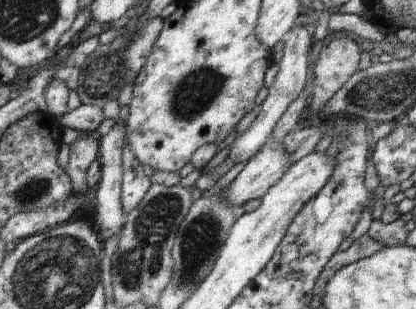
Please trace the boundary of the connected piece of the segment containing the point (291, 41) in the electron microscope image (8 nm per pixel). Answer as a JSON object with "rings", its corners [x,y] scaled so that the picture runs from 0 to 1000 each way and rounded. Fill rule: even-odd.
{"rings":[[[721,52],[721,84],[712,84],[707,97],[697,97],[688,117],[683,117],[683,136],[688,136],[688,155],[683,155],[683,188],[678,188],[678,201],[673,201],[673,233],[668,233],[668,246],[663,246],[663,259],[659,259],[659,278],[644,291],[644,317],[630,330],[630,350],[625,350],[625,362],[620,362],[620,375],[615,375],[615,388],[606,395],[606,408],[567,453],[567,466],[558,472],[558,485],[553,485],[553,498],[548,498],[548,518],[567,518],[567,531],[572,524],[587,524],[587,518],[606,518],[606,511],[615,511],[615,498],[635,479],[635,466],[649,453],[649,440],[654,440],[654,427],[659,427],[659,414],[663,414],[663,401],[668,401],[668,388],[683,375],[683,362],[692,356],[692,343],[721,311],[721,298],[726,298],[726,285],[736,278],[736,265],[740,265],[740,239],[745,239],[745,162],[750,162],[750,149],[755,149],[755,117],[750,117],[750,91],[740,91],[740,84],[731,84],[731,65],[736,65],[740,52]]]}

